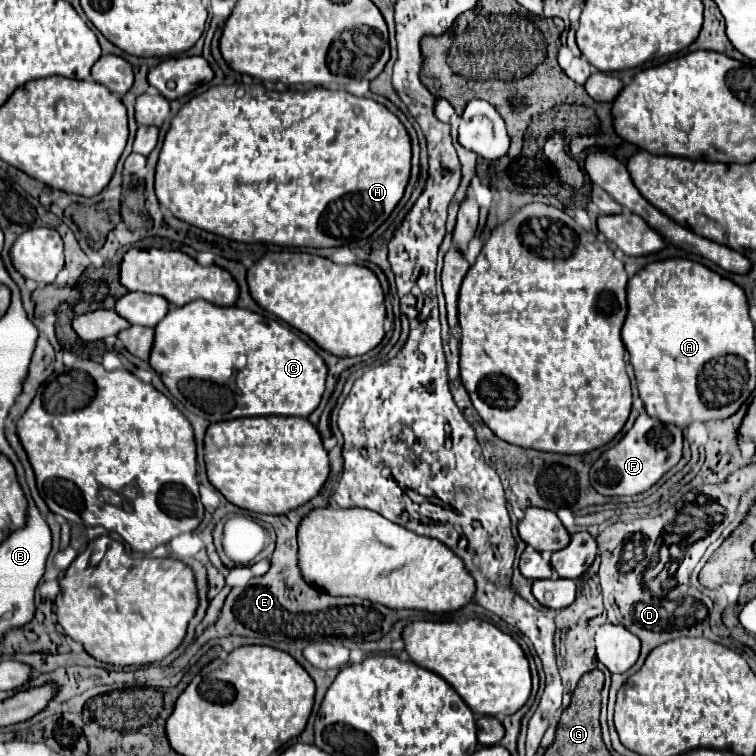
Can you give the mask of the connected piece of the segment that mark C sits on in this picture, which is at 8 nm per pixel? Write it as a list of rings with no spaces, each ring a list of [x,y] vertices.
[[[192,301],[184,307],[172,307],[166,313],[166,317],[154,327],[150,365],[178,403],[194,415],[200,411],[210,423],[256,415],[308,417],[322,399],[328,371],[320,355],[278,321],[268,323],[264,317],[248,309],[218,307],[208,301]]]

